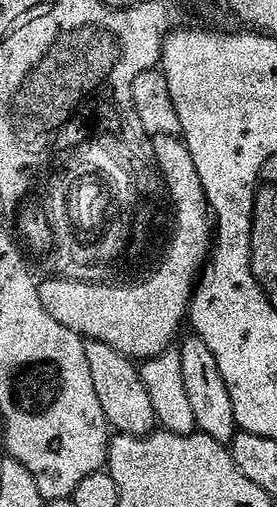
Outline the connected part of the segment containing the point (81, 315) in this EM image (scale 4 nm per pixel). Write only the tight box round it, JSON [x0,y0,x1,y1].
[38,133,212,359]

